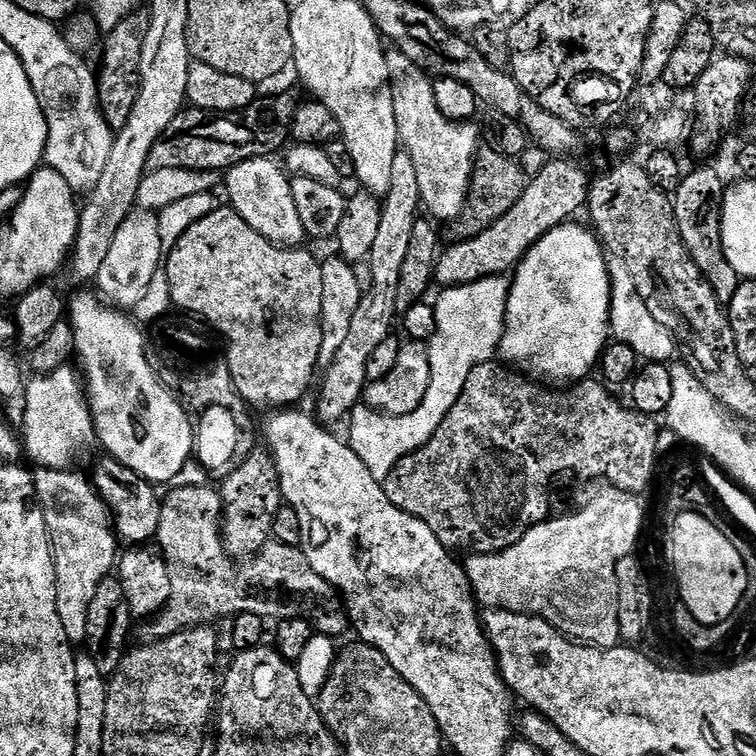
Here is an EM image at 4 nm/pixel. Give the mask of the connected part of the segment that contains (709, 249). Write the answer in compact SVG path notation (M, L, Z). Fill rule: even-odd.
M656 150L649 160L643 161L644 168L650 174L650 178L662 191L674 194L672 209L678 222L678 230L682 234L682 242L694 258L698 270L710 282L714 294L720 303L727 306L732 303L734 294L740 289L742 277L726 262L726 254L722 250L722 210L724 209L724 193L726 183L712 168L698 168L690 173L680 184L684 172L680 169L680 160L672 150Z

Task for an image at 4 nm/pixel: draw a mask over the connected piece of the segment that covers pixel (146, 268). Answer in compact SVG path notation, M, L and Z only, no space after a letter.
M134 210L118 226L118 234L114 237L108 255L102 261L102 270L98 270L94 281L99 295L109 305L120 310L134 310L142 298L146 298L146 290L150 282L154 282L154 274L161 271L166 250L162 246L162 234L158 234L159 215L155 212Z

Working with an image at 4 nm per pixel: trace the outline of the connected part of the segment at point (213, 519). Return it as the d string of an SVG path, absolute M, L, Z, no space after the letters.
M176 486L171 489L173 492L168 497L163 497L155 543L164 553L170 570L170 598L161 612L139 625L138 636L140 632L141 641L165 640L168 636L184 632L188 628L208 626L216 622L212 620L220 620L223 616L231 618L239 612L258 614L272 622L302 616L312 621L313 629L319 635L333 638L340 638L344 631L349 631L350 621L340 593L330 586L330 582L326 582L326 578L322 578L322 574L315 572L314 566L310 566L306 554L300 548L269 542L261 552L243 562L237 563L229 556L224 549L222 535L224 503L215 487L204 487Z

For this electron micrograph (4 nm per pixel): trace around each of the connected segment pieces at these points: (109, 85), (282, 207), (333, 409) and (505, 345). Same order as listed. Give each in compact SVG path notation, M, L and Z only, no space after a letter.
M150 11L131 12L126 18L122 18L122 22L118 22L118 26L114 26L112 32L107 33L105 39L108 41L104 44L104 65L98 68L96 89L100 95L100 106L104 110L106 122L114 130L126 126L126 121L130 119L130 114L134 110L134 102L138 102L140 71L142 70L142 42L144 41L146 30L150 30Z
M275 159L247 160L227 169L227 176L227 203L247 224L254 226L262 238L274 242L280 248L295 248L305 243L302 218L298 218L298 209L294 207L292 180Z
M399 151L390 169L390 190L382 198L382 223L378 226L378 235L374 241L374 250L370 250L367 263L370 266L370 283L364 289L364 296L358 302L358 310L350 322L350 330L338 354L323 369L324 385L320 388L320 401L316 404L315 415L321 424L333 426L340 419L351 417L352 411L361 403L364 389L369 383L366 374L366 361L370 353L387 336L393 335L392 323L397 323L398 282L402 275L402 265L409 249L410 237L414 231L414 222L421 215L418 173L414 162L406 151Z
M576 222L562 223L547 232L516 265L510 280L504 333L498 349L499 359L505 365L552 386L571 386L589 379L610 340L612 280L608 277L606 252L591 227L572 223Z

